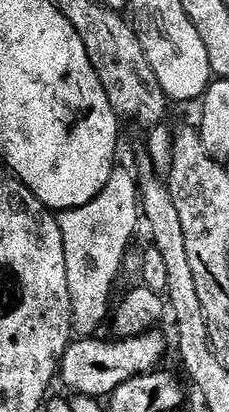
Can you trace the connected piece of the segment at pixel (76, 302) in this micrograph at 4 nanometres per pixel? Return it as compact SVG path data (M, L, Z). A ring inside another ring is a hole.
M116 168L109 176L105 188L89 204L76 210L65 210L58 215L61 240L65 244L65 264L69 272L71 297L71 329L79 338L100 333L113 310L111 293L127 254L127 241L131 238L131 222L140 221L139 183L136 175Z

